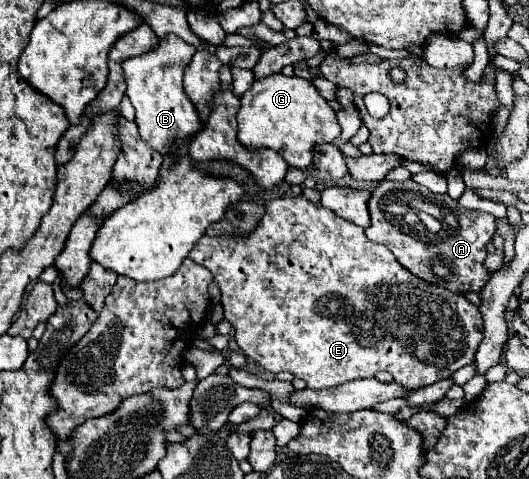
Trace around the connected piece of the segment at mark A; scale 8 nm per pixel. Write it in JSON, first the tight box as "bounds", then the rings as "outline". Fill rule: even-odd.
{"bounds":[365,180,497,294],"outline":[[[383,180],[371,194],[369,212],[371,212],[371,226],[365,230],[367,238],[375,244],[387,246],[389,252],[395,254],[397,262],[403,268],[407,268],[411,274],[415,274],[431,284],[445,286],[451,292],[459,292],[459,294],[463,294],[465,290],[479,292],[483,288],[483,284],[487,282],[489,272],[483,268],[483,260],[487,256],[485,246],[493,240],[493,234],[497,230],[495,216],[459,208],[459,206],[455,206],[455,200],[449,194],[435,194],[413,180],[405,180],[405,182]],[[385,204],[407,204],[413,212],[425,212],[425,214],[433,216],[441,224],[439,234],[433,234],[431,240],[429,238],[425,240],[419,234],[403,232],[399,226],[389,222]],[[435,266],[439,266],[441,270],[437,272]]]}

